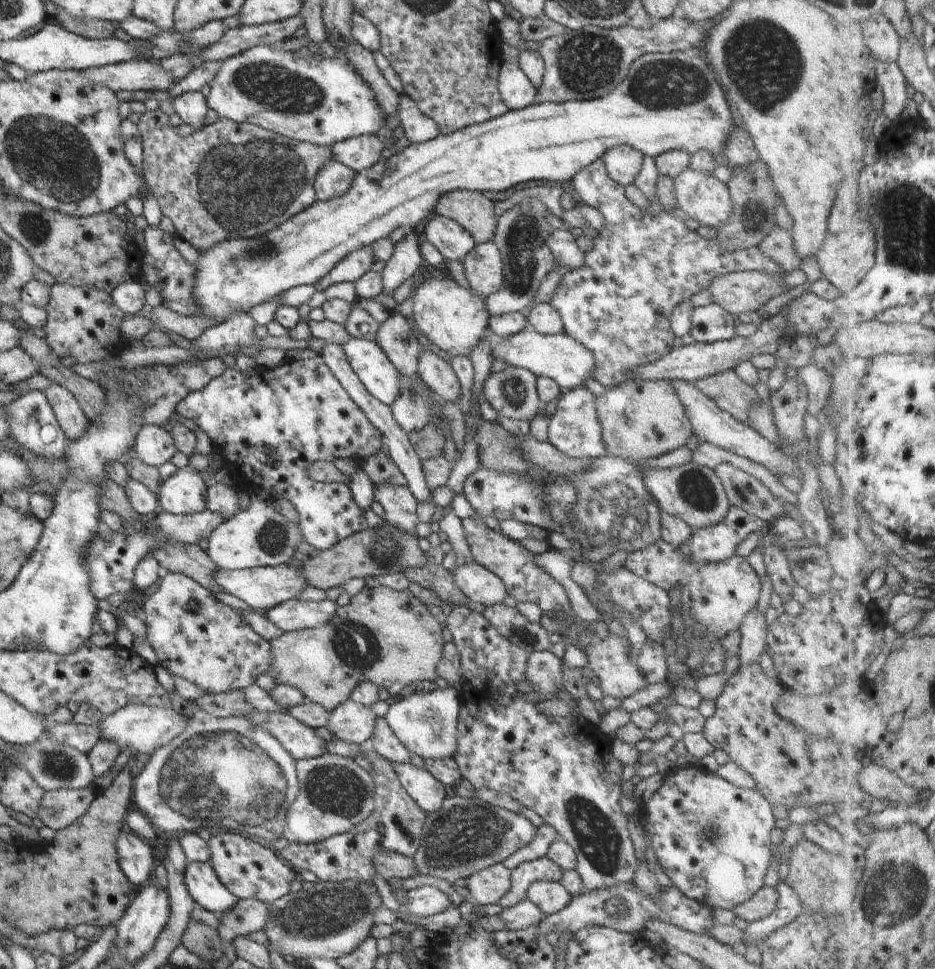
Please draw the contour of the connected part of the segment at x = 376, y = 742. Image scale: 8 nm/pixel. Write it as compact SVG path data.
M378 717L371 738L374 750L390 763L410 763L411 752L396 738L385 717Z

